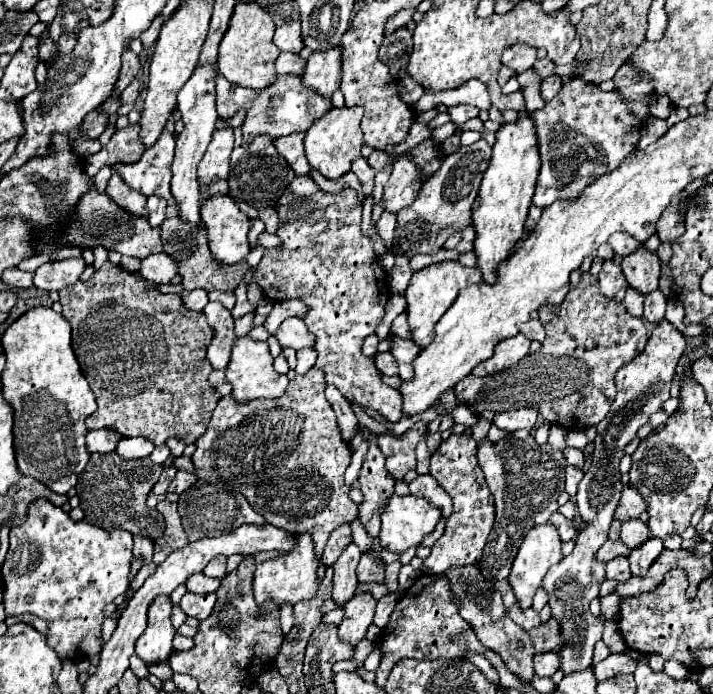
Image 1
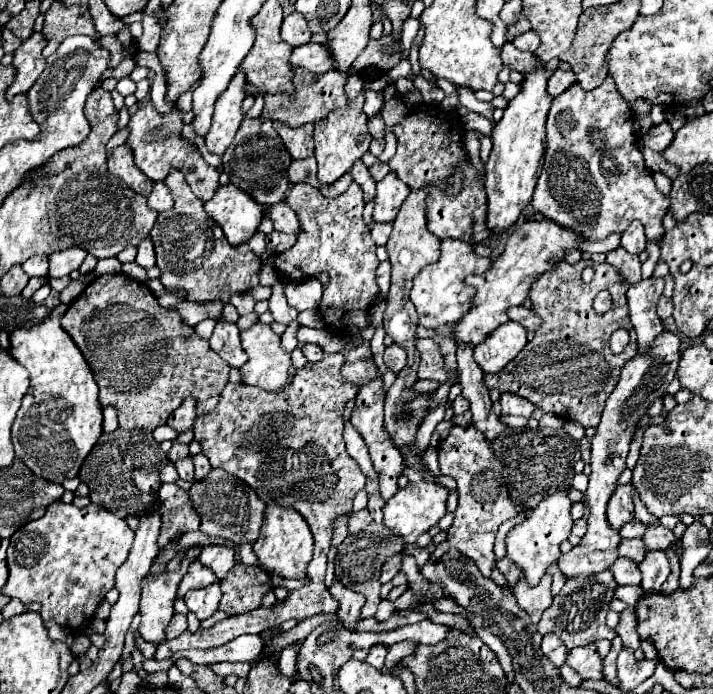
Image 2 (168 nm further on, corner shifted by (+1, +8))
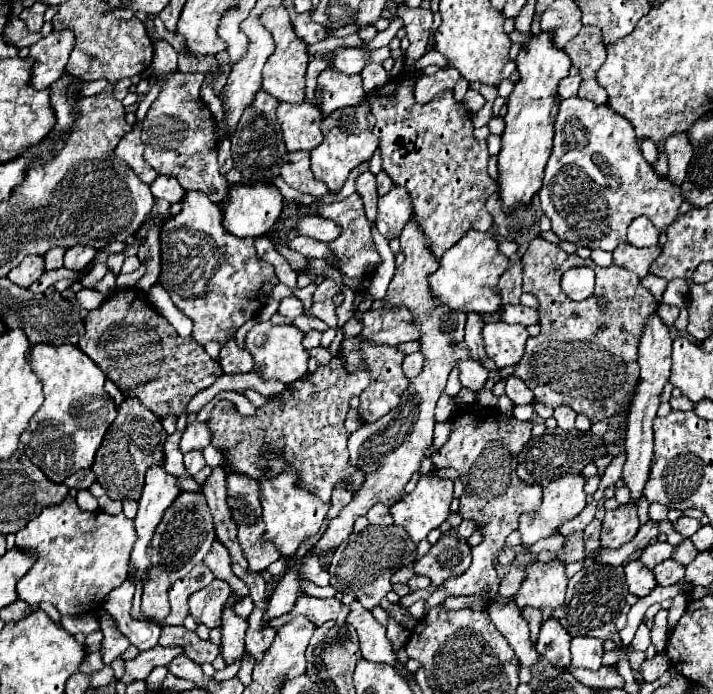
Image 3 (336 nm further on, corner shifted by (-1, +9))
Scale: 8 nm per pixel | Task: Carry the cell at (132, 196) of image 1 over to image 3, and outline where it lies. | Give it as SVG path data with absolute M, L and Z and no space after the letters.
M134 126L132 132L128 132L128 134L118 142L114 154L116 154L120 160L124 160L124 162L138 174L138 178L140 178L144 184L150 186L150 184L156 180L158 174L144 162L142 150L144 150L144 146L142 146L142 142L140 142L140 126Z

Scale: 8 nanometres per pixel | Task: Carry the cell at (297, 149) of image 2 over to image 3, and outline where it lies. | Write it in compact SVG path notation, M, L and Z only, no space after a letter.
M286 104L278 106L278 122L284 134L288 152L314 150L322 142L322 114L314 104Z

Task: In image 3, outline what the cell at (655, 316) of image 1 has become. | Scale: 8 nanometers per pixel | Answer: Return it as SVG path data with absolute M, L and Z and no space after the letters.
M662 304L658 308L658 314L660 314L660 318L662 318L662 322L666 326L672 326L674 324L674 320L678 318L678 312L680 312L680 308L678 306L670 306L670 304Z

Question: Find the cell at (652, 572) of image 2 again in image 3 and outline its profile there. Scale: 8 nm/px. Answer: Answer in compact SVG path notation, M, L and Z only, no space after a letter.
M672 558L660 562L652 572L654 572L654 578L660 586L670 586L670 584L676 584L684 578L684 566L674 562Z

